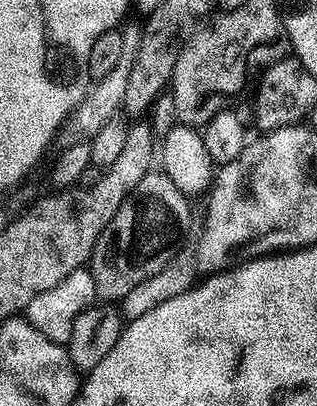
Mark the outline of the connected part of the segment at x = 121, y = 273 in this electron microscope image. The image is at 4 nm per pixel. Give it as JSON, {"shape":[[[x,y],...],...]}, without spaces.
{"shape":[[[148,173],[145,177],[141,177],[141,181],[137,181],[129,197],[121,201],[121,209],[113,213],[113,221],[105,225],[89,260],[89,270],[95,282],[95,294],[100,300],[123,300],[129,289],[141,285],[145,277],[153,277],[153,273],[161,273],[161,269],[169,265],[173,256],[179,254],[184,246],[183,238],[191,227],[191,207],[187,203],[190,203],[188,196],[183,195],[181,189],[177,189],[177,185],[173,185],[173,181],[169,181],[167,175]]]}

